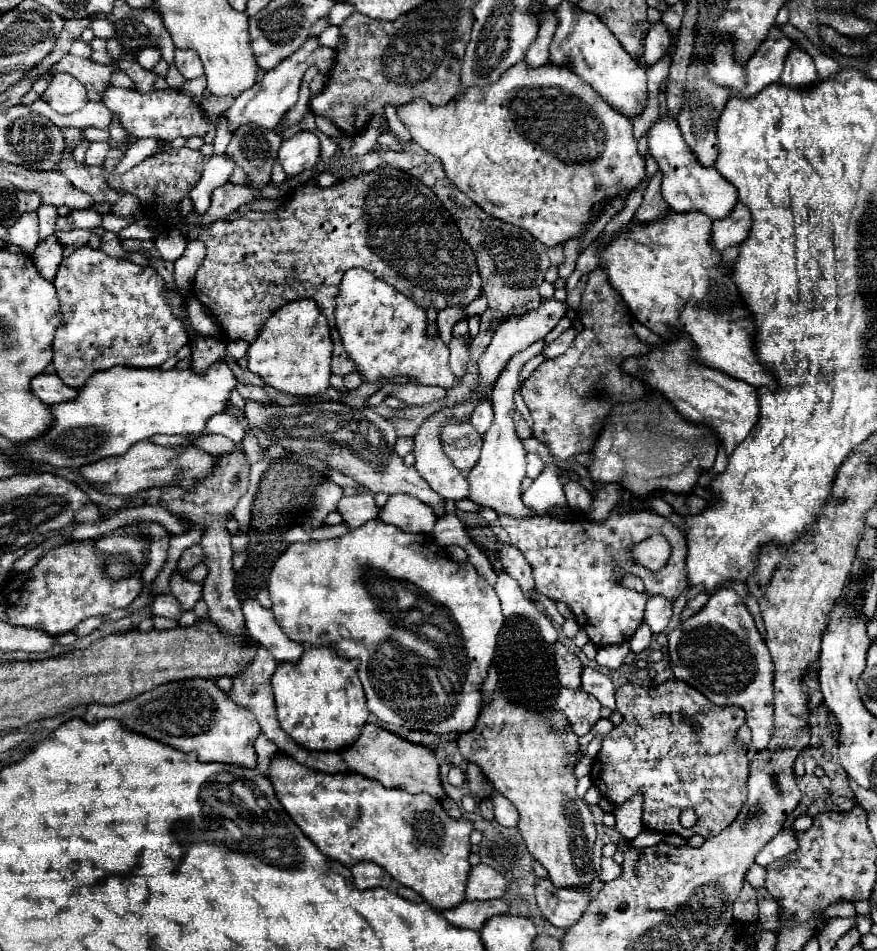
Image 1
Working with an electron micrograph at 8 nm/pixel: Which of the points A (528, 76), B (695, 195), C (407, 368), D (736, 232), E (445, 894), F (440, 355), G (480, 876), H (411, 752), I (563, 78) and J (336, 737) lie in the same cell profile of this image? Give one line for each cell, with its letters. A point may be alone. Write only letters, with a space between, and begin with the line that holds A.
A I
B
C F
D
E
G
H
J

